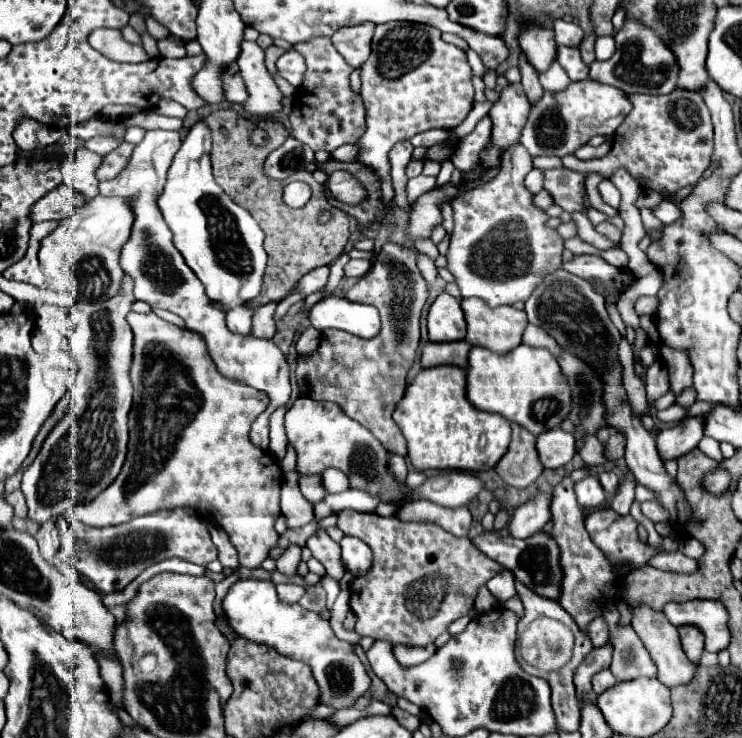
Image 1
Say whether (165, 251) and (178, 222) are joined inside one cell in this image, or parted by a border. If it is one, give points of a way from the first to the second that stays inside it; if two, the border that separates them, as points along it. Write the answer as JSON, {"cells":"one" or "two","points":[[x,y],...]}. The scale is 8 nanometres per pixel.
{"cells":"two","points":[[158,204],[165,222],[171,229],[174,245],[179,250],[180,255],[183,255],[184,263],[187,263],[188,267]]}

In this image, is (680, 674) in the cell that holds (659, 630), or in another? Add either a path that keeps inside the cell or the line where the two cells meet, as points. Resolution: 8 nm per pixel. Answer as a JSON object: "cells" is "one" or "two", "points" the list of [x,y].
{"cells":"one","points":[[668,652]]}

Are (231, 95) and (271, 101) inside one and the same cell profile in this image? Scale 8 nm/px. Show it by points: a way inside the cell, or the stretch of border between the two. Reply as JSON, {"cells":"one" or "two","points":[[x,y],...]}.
{"cells":"two","points":[[236,60],[240,68],[240,74],[243,80],[245,81],[249,93],[249,98],[244,102],[244,104]]}

